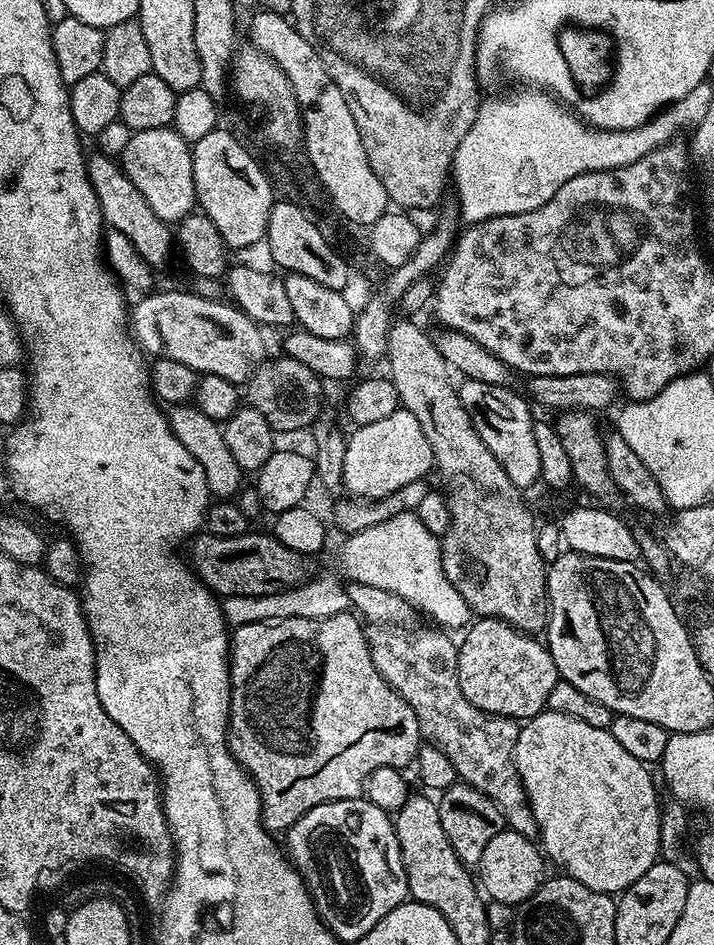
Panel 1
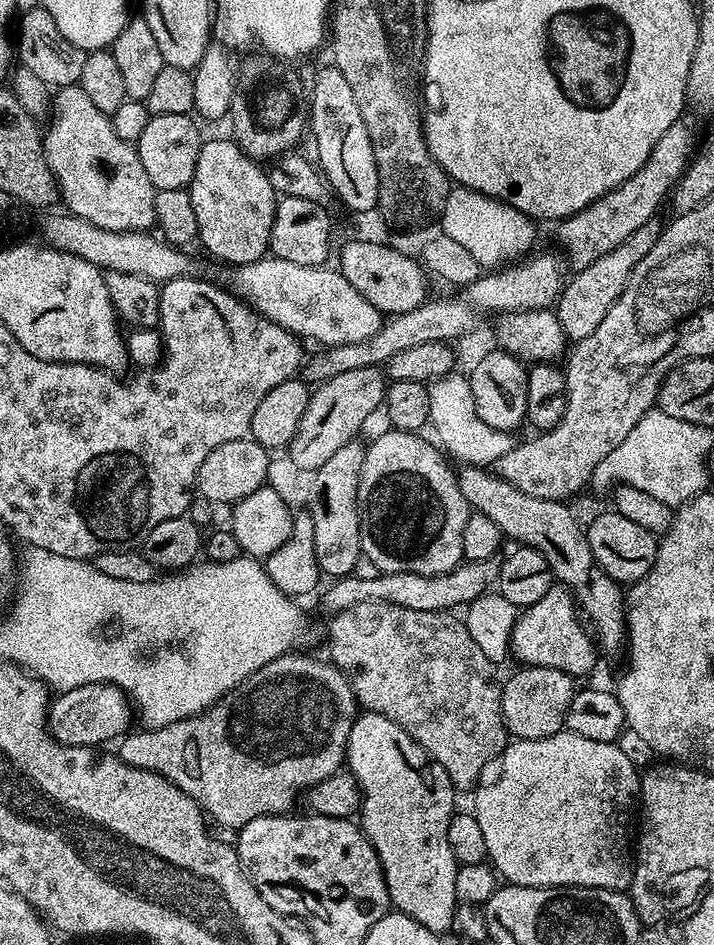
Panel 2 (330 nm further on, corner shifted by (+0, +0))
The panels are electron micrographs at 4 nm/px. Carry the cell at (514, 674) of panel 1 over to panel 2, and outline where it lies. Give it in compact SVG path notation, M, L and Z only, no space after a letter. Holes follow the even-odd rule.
M554 586L546 590L538 602L517 615L516 624L512 627L511 655L517 656L524 666L550 666L574 678L586 675L596 664L598 649L577 612L576 602L567 588Z

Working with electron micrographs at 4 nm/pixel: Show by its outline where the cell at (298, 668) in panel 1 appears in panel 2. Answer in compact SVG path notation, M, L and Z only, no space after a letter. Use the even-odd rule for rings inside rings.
M289 651L283 656L266 662L266 666L262 666L257 672L250 674L250 678L246 678L237 688L221 696L206 711L190 718L182 718L178 722L170 722L161 728L151 729L147 733L148 744L144 744L143 734L145 735L145 733L143 731L140 731L141 733L135 732L135 730L129 731L119 741L119 744L121 743L120 749L118 749L120 759L125 760L130 766L138 766L142 770L157 772L162 778L174 782L174 786L178 786L190 798L194 798L194 802L199 804L211 819L213 816L224 828L238 830L242 826L246 826L246 822L254 822L254 818L291 813L295 809L292 807L296 804L296 795L299 792L300 795L307 793L309 788L313 788L318 782L330 778L335 772L339 772L345 767L350 730L358 715L358 705L356 703L356 695L352 689L352 681L335 664L327 659L324 659L324 661L319 660L316 656L303 656L302 653L296 651Z

